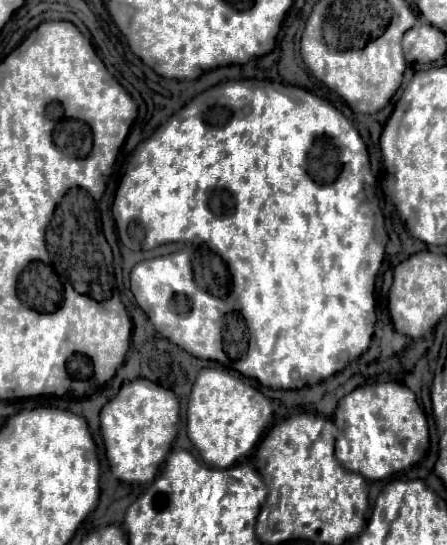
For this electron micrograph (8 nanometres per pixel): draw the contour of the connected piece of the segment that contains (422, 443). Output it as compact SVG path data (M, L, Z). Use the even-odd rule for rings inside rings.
M377 382L355 388L339 402L335 424L341 434L335 444L339 464L367 480L389 478L417 464L429 449L427 418L415 394L402 383Z

